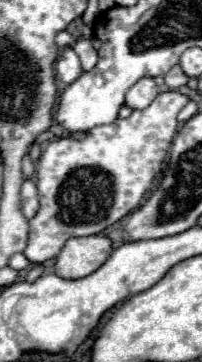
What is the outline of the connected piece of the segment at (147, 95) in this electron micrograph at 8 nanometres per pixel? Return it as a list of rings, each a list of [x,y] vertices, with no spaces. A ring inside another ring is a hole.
[[[142,78],[126,92],[126,106],[130,106],[132,110],[142,110],[158,96],[158,92],[160,88],[152,78]]]

